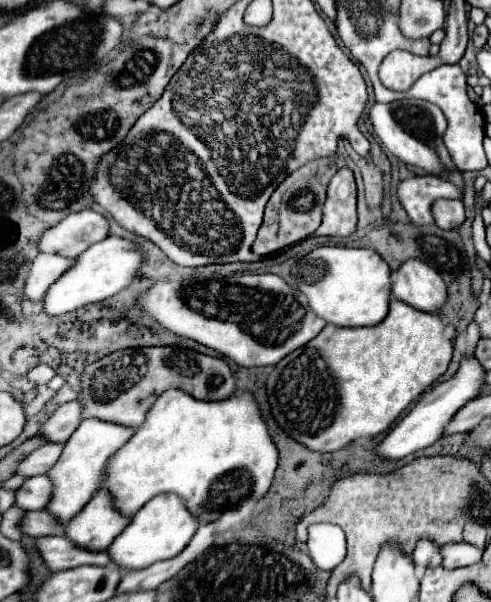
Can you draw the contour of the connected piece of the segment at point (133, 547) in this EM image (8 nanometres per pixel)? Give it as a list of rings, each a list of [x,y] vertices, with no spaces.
[[[159,494],[149,500],[133,518],[131,524],[121,532],[121,536],[109,546],[109,554],[113,562],[123,570],[141,570],[151,566],[153,562],[175,558],[197,532],[197,518],[185,510],[183,500],[175,494]]]

